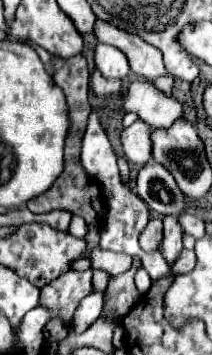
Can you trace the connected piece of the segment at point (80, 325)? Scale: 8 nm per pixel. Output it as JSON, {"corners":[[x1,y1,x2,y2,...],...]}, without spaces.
{"corners":[[104,290,85,297,77,308,72,327,75,333,82,333,100,316,103,309]]}

